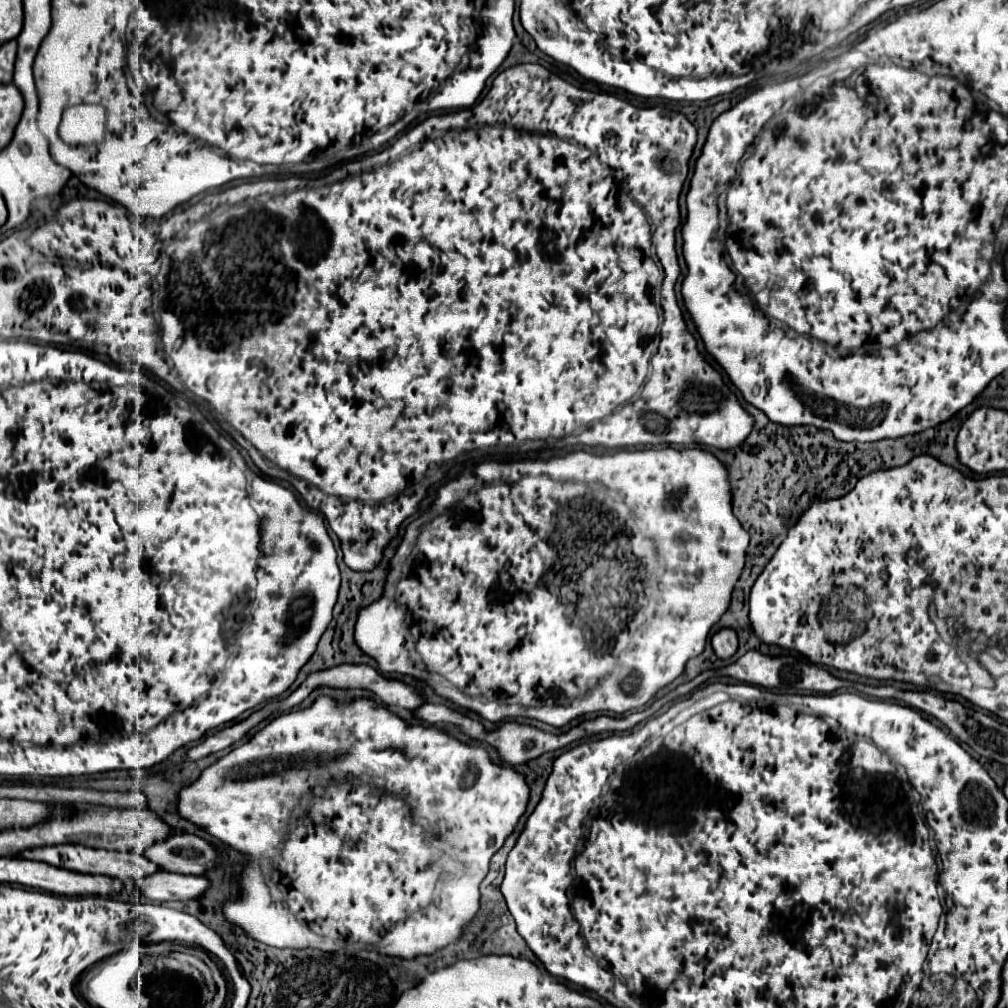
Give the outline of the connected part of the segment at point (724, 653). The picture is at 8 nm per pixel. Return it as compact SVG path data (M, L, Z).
M722 628L718 630L714 636L712 636L712 648L716 652L718 658L726 660L730 658L736 648L738 648L738 638L736 638L736 632L732 628Z

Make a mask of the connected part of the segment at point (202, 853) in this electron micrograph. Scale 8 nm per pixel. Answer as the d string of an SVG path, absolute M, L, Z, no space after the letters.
M172 834L142 852L158 868L178 874L204 874L218 864L216 850L202 838L190 834Z

